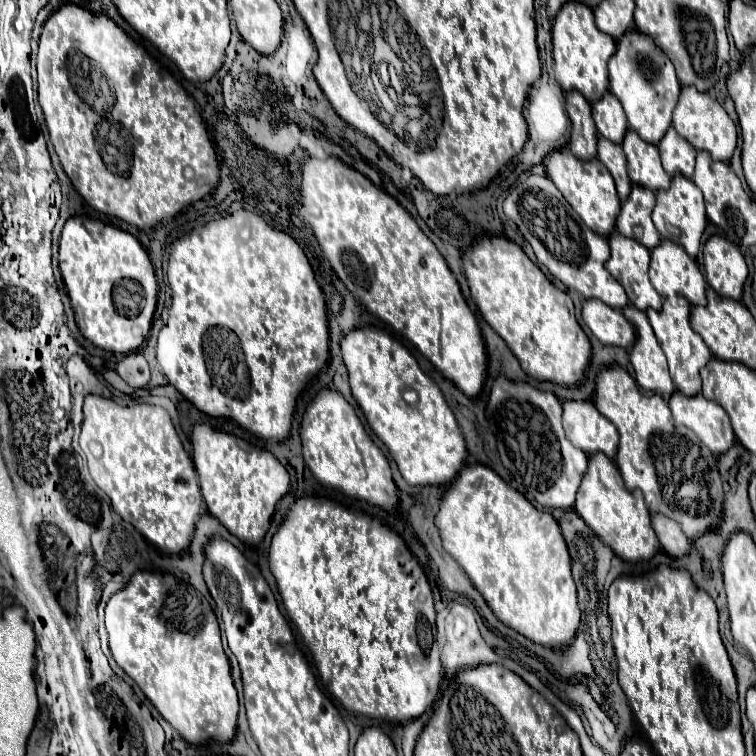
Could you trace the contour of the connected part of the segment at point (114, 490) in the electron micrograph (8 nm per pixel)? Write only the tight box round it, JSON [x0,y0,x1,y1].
[79,395,203,554]

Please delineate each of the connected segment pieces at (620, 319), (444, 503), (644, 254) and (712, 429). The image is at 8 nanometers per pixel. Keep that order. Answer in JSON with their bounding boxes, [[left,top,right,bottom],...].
[[583,299,635,349],[435,463,581,649],[605,231,661,311],[669,391,735,455]]

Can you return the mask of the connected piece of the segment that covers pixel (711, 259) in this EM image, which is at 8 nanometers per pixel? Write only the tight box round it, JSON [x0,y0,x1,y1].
[703,237,749,299]

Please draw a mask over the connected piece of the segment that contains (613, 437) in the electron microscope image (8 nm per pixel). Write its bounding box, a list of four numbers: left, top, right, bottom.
[563,401,617,459]

